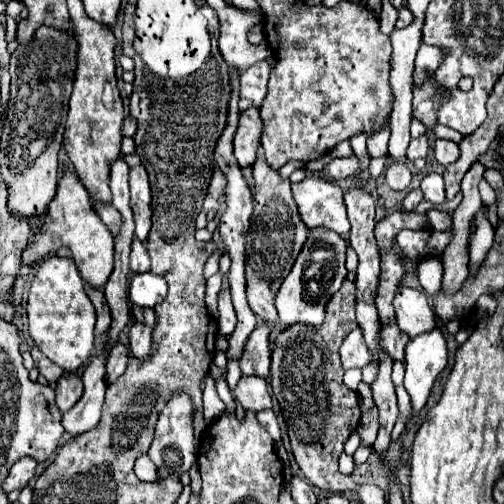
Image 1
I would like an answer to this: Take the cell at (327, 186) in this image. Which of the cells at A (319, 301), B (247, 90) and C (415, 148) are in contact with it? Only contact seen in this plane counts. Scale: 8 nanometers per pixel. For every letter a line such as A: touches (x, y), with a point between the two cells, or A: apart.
A: touches (330, 229)
B: apart
C: apart

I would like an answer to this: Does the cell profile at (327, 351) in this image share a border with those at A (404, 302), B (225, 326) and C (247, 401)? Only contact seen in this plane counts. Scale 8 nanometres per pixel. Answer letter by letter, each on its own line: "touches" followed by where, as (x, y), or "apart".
A: apart
B: apart
C: touches (269, 387)

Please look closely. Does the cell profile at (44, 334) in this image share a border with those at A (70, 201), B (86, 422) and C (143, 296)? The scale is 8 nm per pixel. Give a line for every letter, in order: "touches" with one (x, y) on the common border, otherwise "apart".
A: touches (78, 270)
B: touches (87, 361)
C: apart

